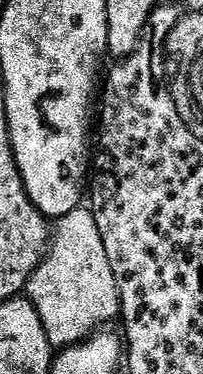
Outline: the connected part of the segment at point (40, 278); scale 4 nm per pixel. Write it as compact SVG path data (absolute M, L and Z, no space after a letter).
M79 207L54 224L49 253L26 285L28 300L39 311L48 341L56 350L88 340L105 323L120 316L118 277L107 256L92 208Z

